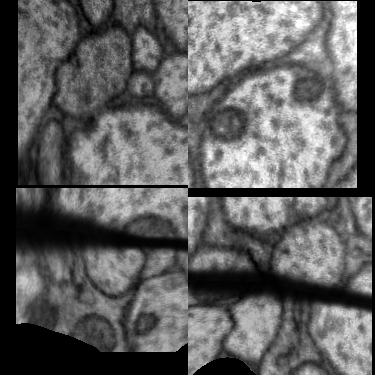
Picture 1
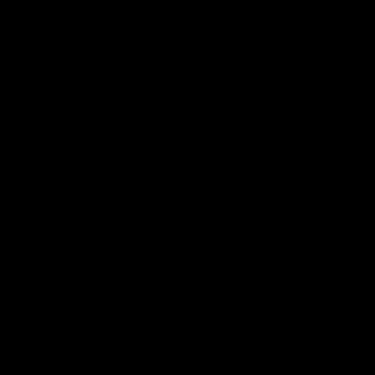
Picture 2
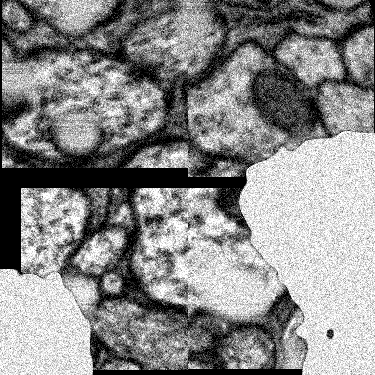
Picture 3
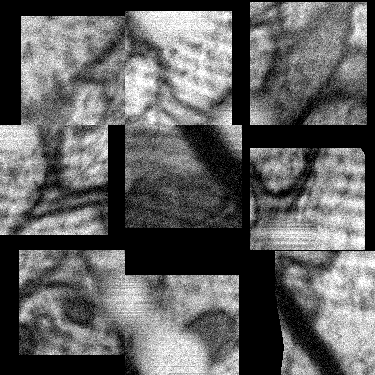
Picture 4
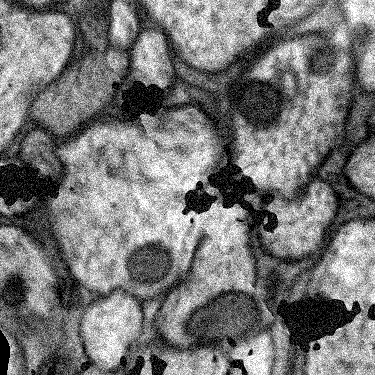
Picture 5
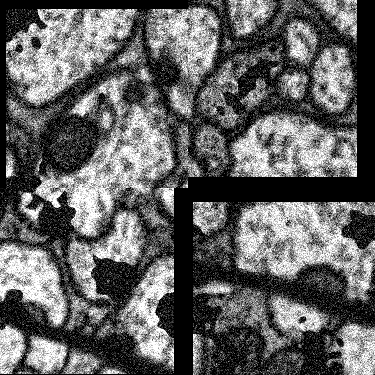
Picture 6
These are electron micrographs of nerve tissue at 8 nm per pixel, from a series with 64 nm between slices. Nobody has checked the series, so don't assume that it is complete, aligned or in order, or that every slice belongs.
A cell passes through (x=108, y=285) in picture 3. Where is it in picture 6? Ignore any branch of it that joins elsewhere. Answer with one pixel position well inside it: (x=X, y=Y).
(x=293, y=85)

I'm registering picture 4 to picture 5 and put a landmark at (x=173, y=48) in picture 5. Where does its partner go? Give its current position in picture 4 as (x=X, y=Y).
(x=165, y=76)

